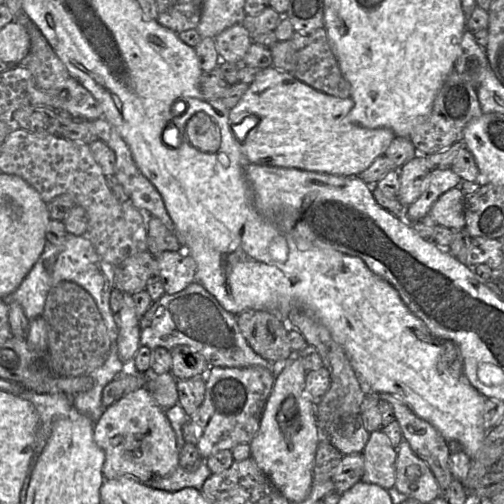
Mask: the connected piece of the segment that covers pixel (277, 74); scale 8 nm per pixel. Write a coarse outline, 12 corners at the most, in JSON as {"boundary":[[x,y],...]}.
{"boundary":[[270,66],[249,116],[249,164],[357,176],[396,136],[353,123],[350,97]]}

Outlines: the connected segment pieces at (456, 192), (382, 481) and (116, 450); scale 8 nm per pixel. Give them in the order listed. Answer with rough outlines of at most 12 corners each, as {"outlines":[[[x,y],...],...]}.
{"outlines":[[[442,194],[429,216],[451,230],[466,226],[466,195]],[[380,430],[370,433],[361,481],[395,485],[396,450]],[[147,386],[94,426],[105,480],[145,483],[179,466],[175,433]]]}

